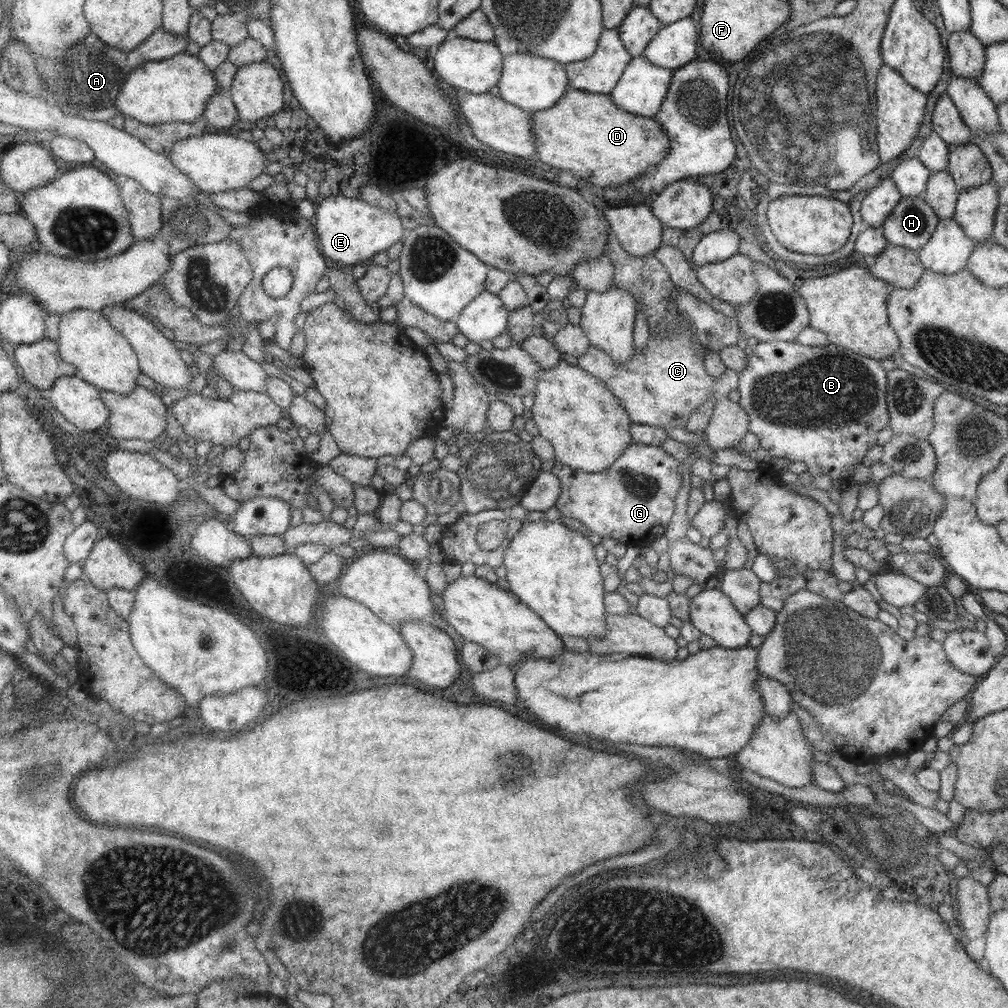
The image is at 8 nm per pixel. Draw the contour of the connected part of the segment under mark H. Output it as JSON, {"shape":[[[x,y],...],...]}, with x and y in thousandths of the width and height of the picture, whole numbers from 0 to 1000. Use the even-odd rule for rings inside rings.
{"shape":[[[914,194],[894,195],[874,222],[881,242],[912,250],[930,225],[930,214]]]}

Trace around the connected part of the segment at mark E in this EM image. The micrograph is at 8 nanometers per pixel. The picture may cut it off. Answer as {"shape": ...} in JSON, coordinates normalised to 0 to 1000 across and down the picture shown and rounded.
{"shape":[[[328,194],[315,197],[311,217],[317,252],[327,262],[356,263],[370,253],[386,247],[386,244],[398,239],[402,228],[398,225],[394,211],[378,209],[356,197]]]}

